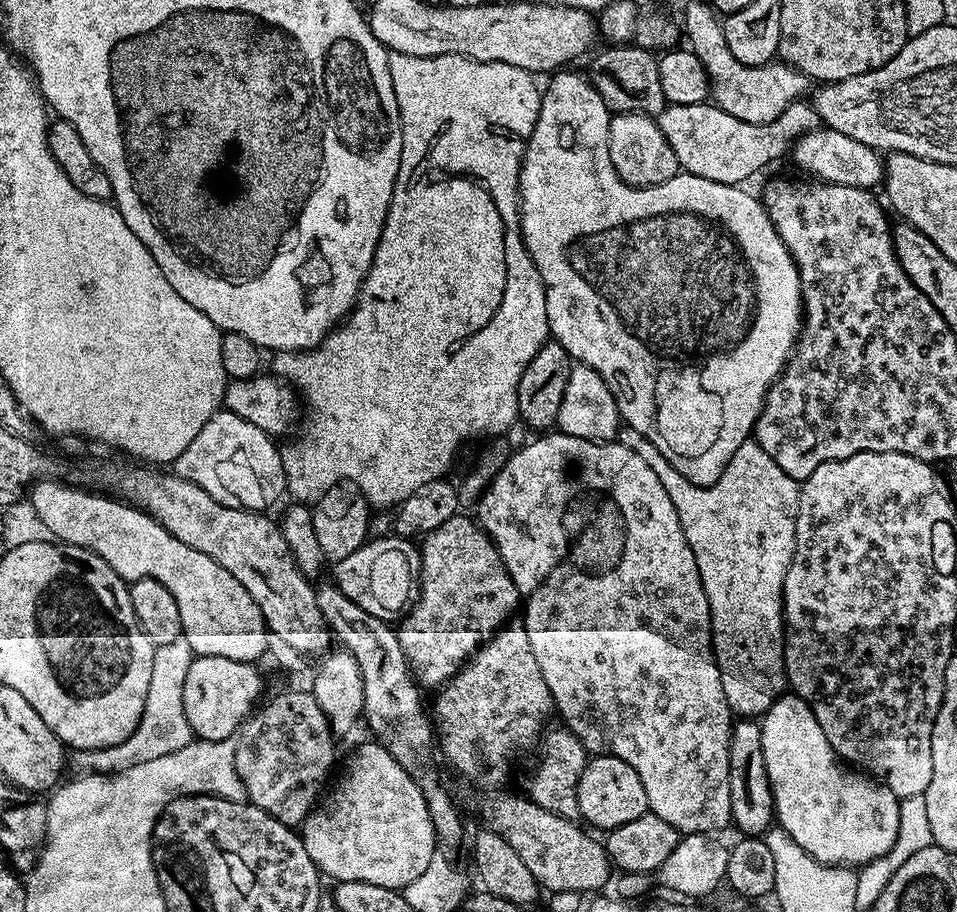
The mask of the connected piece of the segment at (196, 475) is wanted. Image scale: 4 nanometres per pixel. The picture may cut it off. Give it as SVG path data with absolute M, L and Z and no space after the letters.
M225 408L207 420L194 441L173 461L172 471L231 508L264 512L287 491L279 445L254 423Z

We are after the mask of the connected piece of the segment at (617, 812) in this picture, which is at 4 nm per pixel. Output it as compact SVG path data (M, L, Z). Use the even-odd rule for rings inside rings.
M596 754L582 770L582 778L578 782L578 806L585 825L593 824L596 828L611 830L626 826L626 822L634 822L634 818L645 815L648 812L648 799L642 778L634 774L634 766L611 754Z

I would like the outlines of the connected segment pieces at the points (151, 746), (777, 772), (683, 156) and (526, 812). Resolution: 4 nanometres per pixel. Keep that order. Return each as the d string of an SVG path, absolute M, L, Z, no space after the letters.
M182 636L174 642L157 645L149 689L146 692L146 706L143 707L139 726L128 739L116 746L73 749L68 758L69 769L72 768L76 774L109 775L128 770L139 763L150 762L151 759L162 758L163 755L172 754L188 745L194 738L194 733L186 718L185 707L182 706L182 687L185 686L186 671L192 665L193 659L192 648Z
M795 694L781 696L780 699L774 702L774 706L770 706L770 710L764 713L762 719L759 721L759 726L762 730L762 758L766 758L766 774L770 778L772 797L776 802L775 819L778 821L779 827L783 831L788 832L794 842L798 842L804 850L811 853L818 861L839 863L846 866L868 864L872 859L878 859L890 851L895 844L895 838L899 832L899 806L901 801L886 785L881 784L879 780L865 774L863 771L853 770L845 761L837 756L836 751L830 746L826 734L822 734L822 726L818 726L818 722L812 713L812 707L801 696Z
M801 98L786 106L786 110L769 124L742 122L711 102L690 106L668 104L655 121L662 134L666 134L666 142L670 142L670 150L674 150L674 158L678 158L683 171L698 178L710 178L710 182L740 186L745 183L743 180L762 171L771 160L787 157L799 136L817 128L820 115L811 103Z
M508 790L489 793L480 806L480 814L489 831L496 832L513 847L541 889L552 892L592 892L590 894L601 891L612 871L607 847L588 836L581 825L575 825L573 819L556 815L526 796L504 791Z

